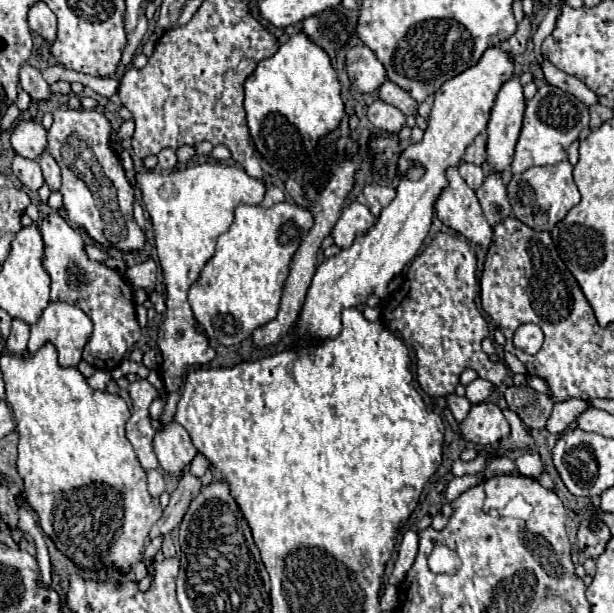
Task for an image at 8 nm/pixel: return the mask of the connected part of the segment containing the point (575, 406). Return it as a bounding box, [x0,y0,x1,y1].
[546,399,588,433]

